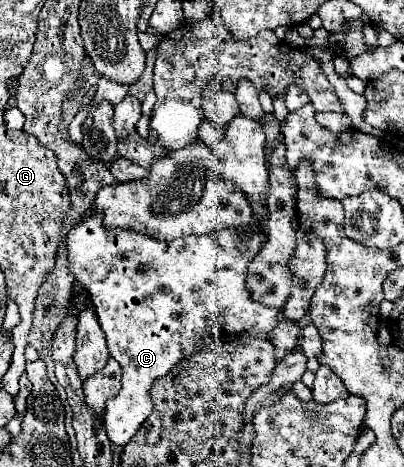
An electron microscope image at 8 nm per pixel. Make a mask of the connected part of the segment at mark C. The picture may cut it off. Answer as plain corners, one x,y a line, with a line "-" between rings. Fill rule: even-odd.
90,215
90,217
84,217
84,219
82,219
82,221
80,221
80,223
78,223
78,225
76,225
76,227
72,227
72,231
70,231
70,233
68,233
68,243
66,243
66,247
68,247
68,259
70,259
70,271
72,271
72,273
74,273
74,275
76,275
76,281
78,281
78,283
80,283
80,285
82,285
82,287
84,287
84,289
86,289
86,291
88,291
88,293
90,293
90,295
92,295
92,303
94,303
94,305
96,305
96,315
98,315
98,319
100,319
100,325
102,325
102,329
104,329
104,333
106,333
106,339
108,339
108,349
110,349
110,355
112,355
112,357
114,357
114,359
116,359
116,361
118,361
118,363
120,363
120,365
122,365
122,389
120,389
120,393
118,393
118,395
116,395
116,397
112,397
112,399
108,399
108,403
106,403
106,409
104,409
104,427
106,427
106,433
108,433
108,437
110,437
110,441
112,441
112,443
114,443
114,445
120,445
120,447
124,447
124,445
126,445
126,443
128,443
128,441
130,441
130,439
132,439
132,437
134,437
134,435
136,435
136,431
138,431
138,429
140,429
140,425
142,425
142,421
144,421
144,419
146,419
146,417
148,417
148,415
150,415
150,411
152,411
152,395
150,395
150,387
152,387
152,383
154,383
154,381
156,381
156,379
158,379
158,377
164,377
164,375
168,375
168,371
170,371
170,369
172,369
172,367
174,367
174,365
176,365
176,363
180,363
180,359
184,359
184,357
188,357
188,355
194,355
194,353
196,353
196,351
202,351
202,350
203,350
203,351
204,351
204,349
212,349
212,347
216,347
216,346
211,346
211,344
209,344
209,341
210,341
210,342
211,342
211,340
213,340
213,341
214,341
214,340
215,340
215,339
216,339
216,337
214,337
214,336
213,336
213,335
211,335
211,334
212,334
212,333
214,333
214,323
215,323
215,322
217,322
217,321
222,321
222,325
220,325
220,327
222,327
222,339
224,339
224,340
221,340
221,338
217,338
217,339
216,339
216,341
220,341
220,342
221,342
221,343
222,343
222,344
224,344
224,343
227,343
227,342
228,342
228,341
231,341
231,340
234,340
234,339
248,339
248,337
258,337
258,339
268,339
268,335
272,335
272,331
274,331
274,329
276,329
276,327
278,327
278,325
280,325
280,323
284,323
284,321
288,321
288,317
286,317
286,315
284,315
284,307
280,307
280,309
276,309
276,307
270,307
270,305
264,305
264,303
258,303
258,301
254,301
254,299
252,299
252,291
250,291
250,289
248,289
248,287
246,287
246,281
248,281
248,265
250,265
250,261
252,261
252,259
254,259
254,255
256,255
256,253
260,253
260,249
262,249
262,247
264,247
264,241
266,241
266,237
264,237
264,229
260,229
260,227
258,227
258,225
256,225
256,223
252,223
252,225
250,225
250,227
248,227
248,235
246,235
246,237
240,237
240,229
230,229
230,227
224,227
224,229
220,229
220,231
212,231
212,233
206,233
206,235
192,235
192,237
188,237
188,245
186,245
186,241
184,241
184,239
176,239
176,241
170,241
170,243
168,243
168,241
158,241
158,239
150,239
150,237
144,237
144,235
138,235
138,233
132,233
132,231
120,231
120,229
104,229
104,227
102,227
102,221
100,221
100,215
-
176,301
178,301
178,309
180,309
180,331
178,331
178,325
176,325

